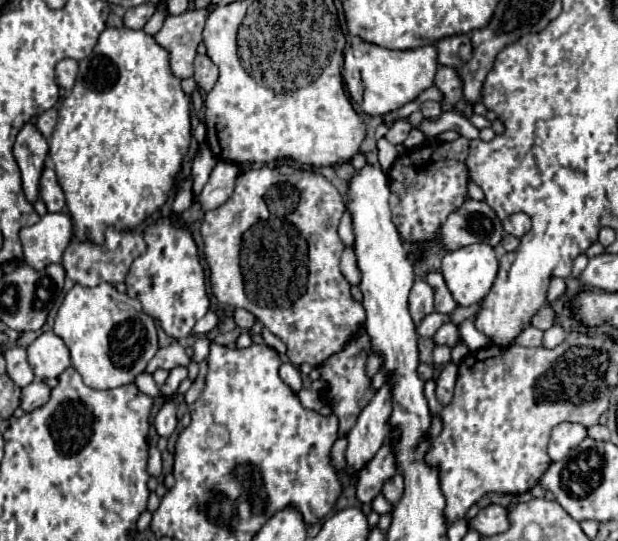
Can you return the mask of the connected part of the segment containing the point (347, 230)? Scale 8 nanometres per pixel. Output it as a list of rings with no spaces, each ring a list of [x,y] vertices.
[[[344,212],[342,220],[340,220],[338,232],[340,232],[340,238],[342,238],[344,246],[354,246],[356,236],[354,236],[354,226],[352,226],[352,216],[350,216],[350,212]]]

